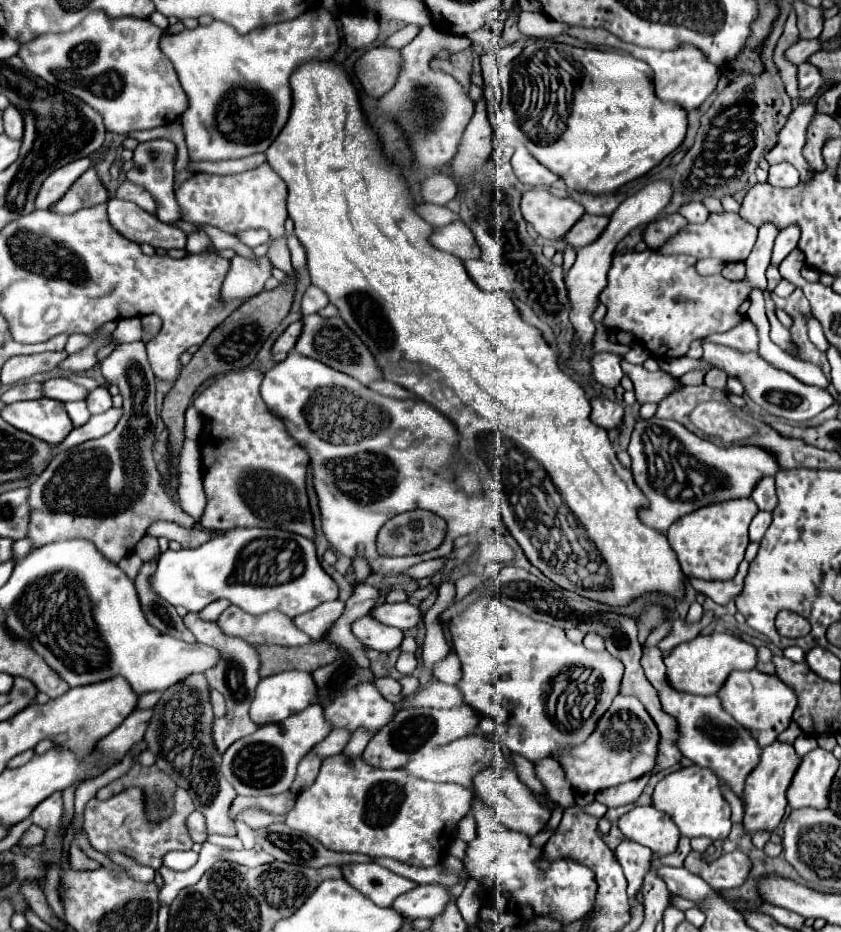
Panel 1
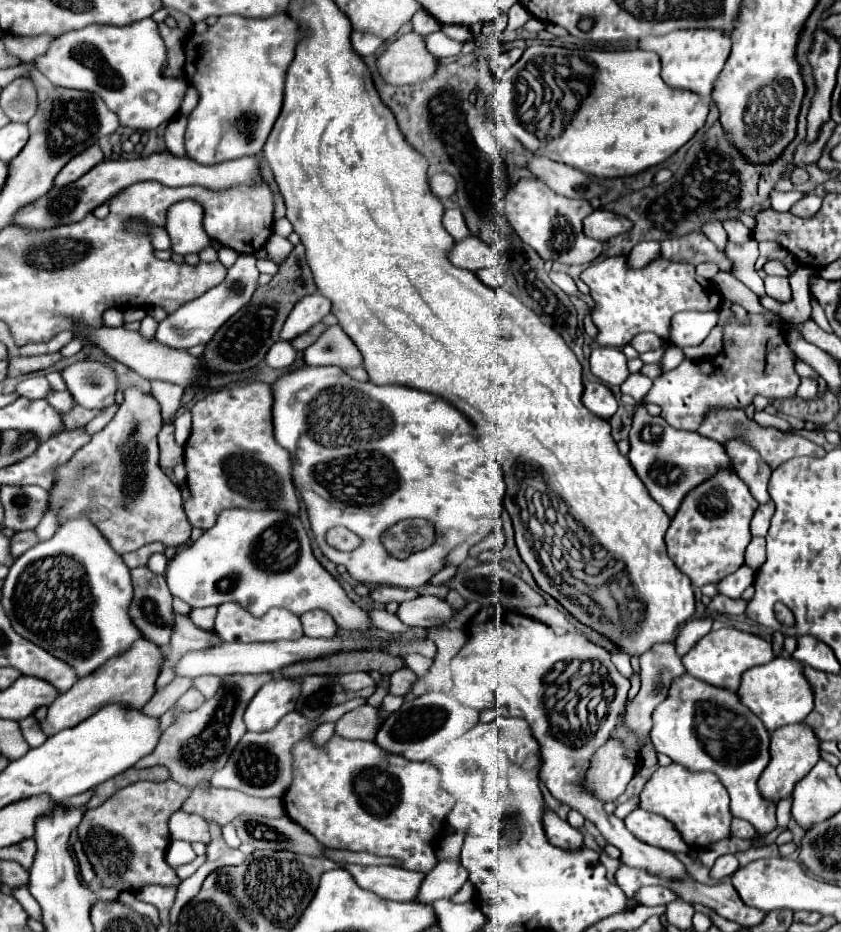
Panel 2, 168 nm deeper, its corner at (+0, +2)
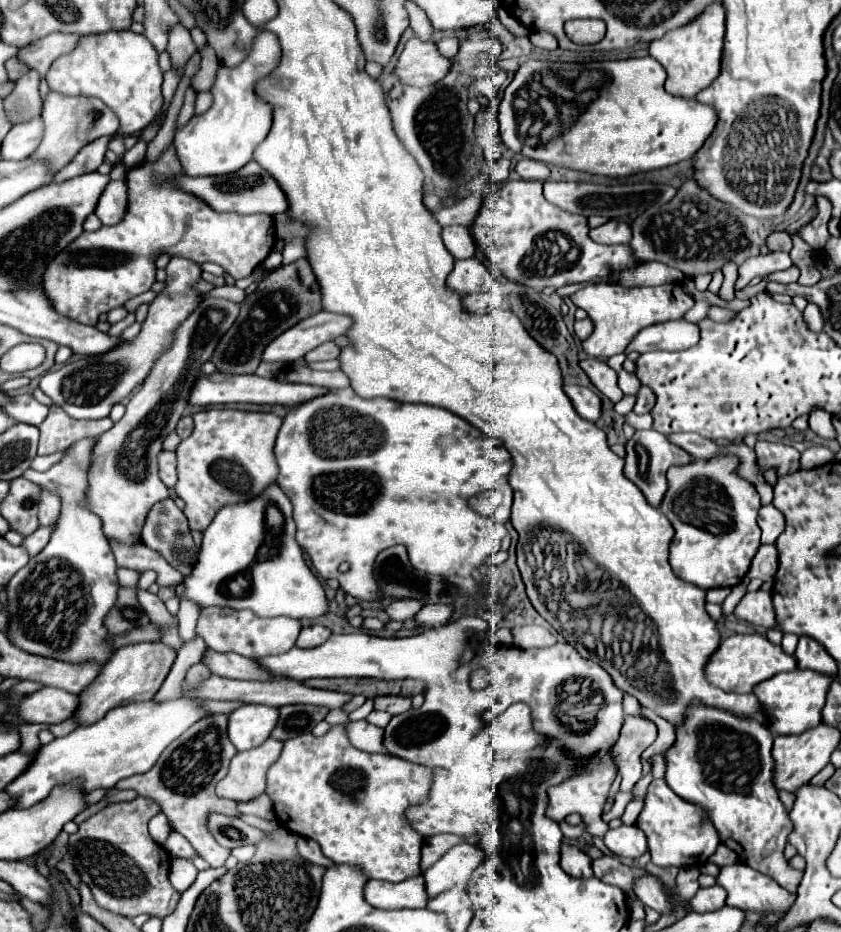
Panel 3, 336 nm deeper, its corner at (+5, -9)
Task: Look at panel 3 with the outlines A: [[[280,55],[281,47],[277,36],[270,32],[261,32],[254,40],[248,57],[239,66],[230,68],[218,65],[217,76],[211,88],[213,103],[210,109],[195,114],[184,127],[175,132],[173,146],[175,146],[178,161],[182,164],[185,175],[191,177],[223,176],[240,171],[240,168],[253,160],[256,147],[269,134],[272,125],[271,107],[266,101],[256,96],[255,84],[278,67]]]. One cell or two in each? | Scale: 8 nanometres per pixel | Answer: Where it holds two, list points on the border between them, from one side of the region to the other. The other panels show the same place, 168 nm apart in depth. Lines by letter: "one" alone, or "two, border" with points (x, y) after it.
A: one

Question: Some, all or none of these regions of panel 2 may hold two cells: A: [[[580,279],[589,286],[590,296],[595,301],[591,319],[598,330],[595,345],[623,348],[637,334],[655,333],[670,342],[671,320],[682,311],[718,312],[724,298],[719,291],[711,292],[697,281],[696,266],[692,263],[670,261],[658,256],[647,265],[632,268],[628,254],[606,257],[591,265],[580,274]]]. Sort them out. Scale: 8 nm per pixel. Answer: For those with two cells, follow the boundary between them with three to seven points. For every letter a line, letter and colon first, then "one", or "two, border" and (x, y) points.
A: one

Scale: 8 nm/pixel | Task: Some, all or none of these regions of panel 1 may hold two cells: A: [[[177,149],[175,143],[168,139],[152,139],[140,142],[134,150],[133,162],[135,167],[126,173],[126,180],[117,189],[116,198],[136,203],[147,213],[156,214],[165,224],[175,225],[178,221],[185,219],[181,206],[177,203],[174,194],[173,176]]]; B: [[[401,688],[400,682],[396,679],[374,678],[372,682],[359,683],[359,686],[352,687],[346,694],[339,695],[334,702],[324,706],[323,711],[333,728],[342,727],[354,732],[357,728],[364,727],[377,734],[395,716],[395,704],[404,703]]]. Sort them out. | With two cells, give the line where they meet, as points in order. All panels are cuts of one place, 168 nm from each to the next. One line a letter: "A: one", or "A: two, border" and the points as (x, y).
A: two, border (126, 180), (135, 182), (152, 197), (155, 202), (156, 213)
B: two, border (372, 682), (382, 694), (394, 704)

